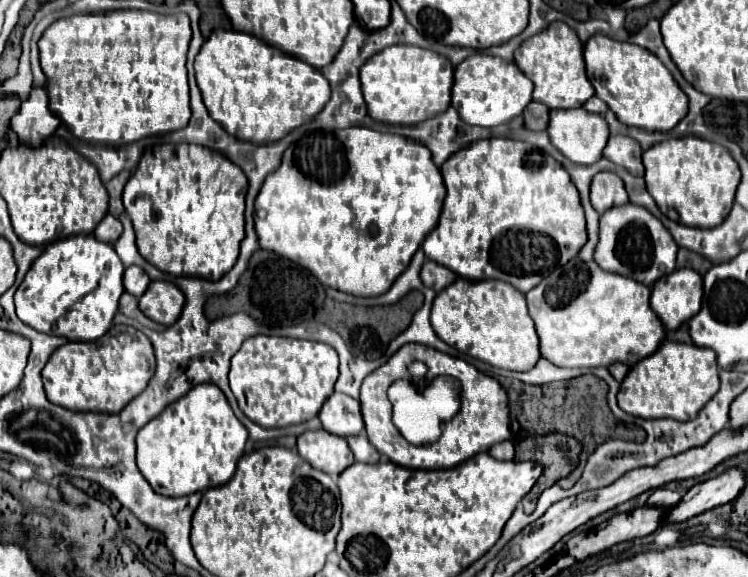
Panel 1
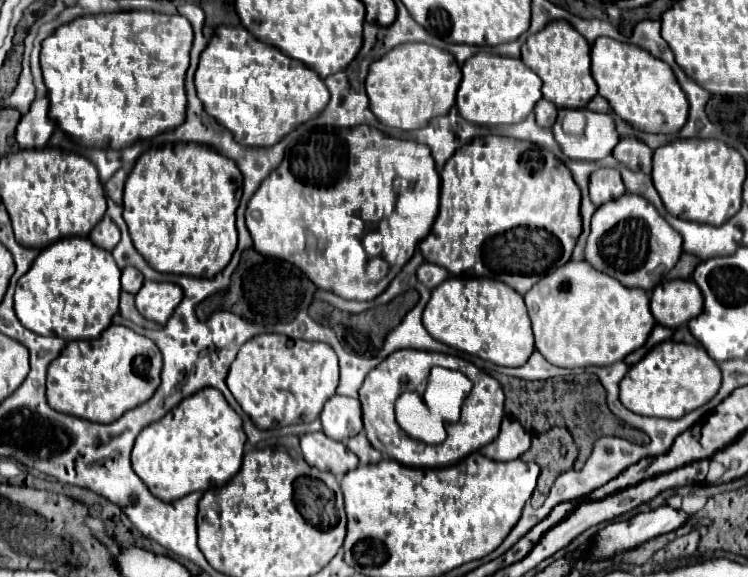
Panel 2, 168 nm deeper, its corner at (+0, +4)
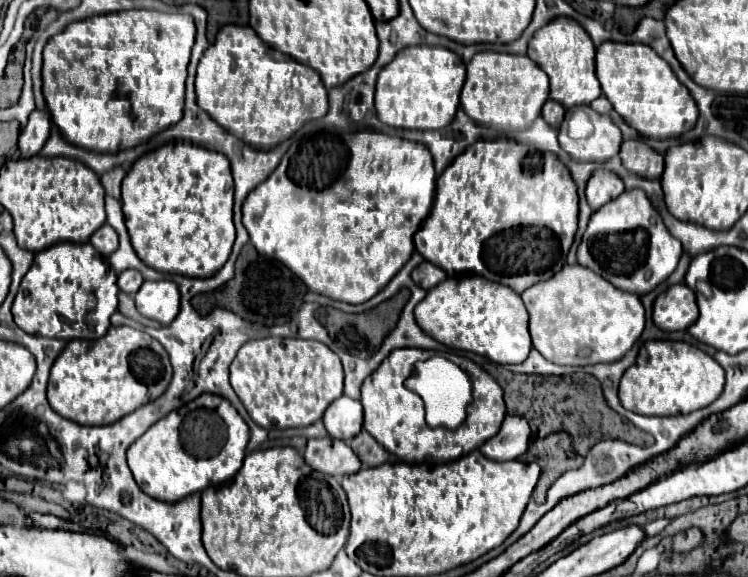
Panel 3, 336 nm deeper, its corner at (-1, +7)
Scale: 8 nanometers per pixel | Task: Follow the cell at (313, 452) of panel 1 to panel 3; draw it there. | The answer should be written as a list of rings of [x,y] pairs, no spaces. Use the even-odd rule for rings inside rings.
[[[331,436],[311,438],[307,442],[307,450],[303,458],[315,470],[333,476],[353,474],[361,468],[361,460],[351,450],[351,446],[345,440],[335,440]]]

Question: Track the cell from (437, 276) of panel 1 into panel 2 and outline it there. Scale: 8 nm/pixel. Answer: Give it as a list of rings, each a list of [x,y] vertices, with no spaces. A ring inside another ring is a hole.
[[[422,263],[420,267],[418,267],[418,281],[422,283],[422,285],[426,285],[428,289],[434,289],[434,287],[438,287],[442,281],[446,281],[448,279],[448,271],[446,269],[442,269],[442,267],[438,267],[438,265],[434,265],[434,263]]]

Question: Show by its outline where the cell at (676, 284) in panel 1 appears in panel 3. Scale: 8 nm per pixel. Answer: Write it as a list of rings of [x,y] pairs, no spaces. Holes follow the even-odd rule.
[[[687,284],[669,286],[657,296],[653,306],[653,322],[661,330],[685,330],[699,316],[695,292]]]

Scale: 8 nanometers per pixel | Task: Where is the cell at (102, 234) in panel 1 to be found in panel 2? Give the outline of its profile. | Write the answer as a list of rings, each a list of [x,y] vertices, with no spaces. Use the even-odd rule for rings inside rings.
[[[104,217],[90,233],[90,241],[94,245],[98,245],[100,249],[108,249],[112,251],[116,247],[116,243],[120,241],[120,231],[116,227],[116,223],[110,217]]]

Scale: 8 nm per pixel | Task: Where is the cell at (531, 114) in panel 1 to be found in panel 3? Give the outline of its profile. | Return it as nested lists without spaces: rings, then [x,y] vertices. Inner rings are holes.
[[[547,100],[543,104],[543,112],[541,114],[543,114],[543,120],[547,124],[551,124],[553,128],[559,128],[559,124],[563,120],[563,114],[565,114],[565,108],[559,102],[555,102],[555,100]]]

